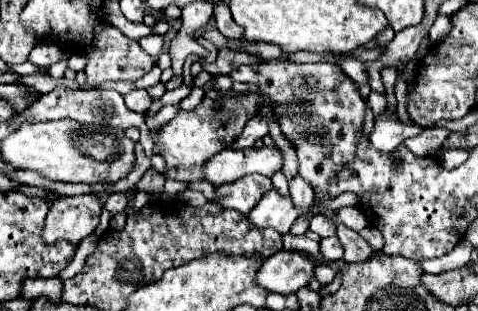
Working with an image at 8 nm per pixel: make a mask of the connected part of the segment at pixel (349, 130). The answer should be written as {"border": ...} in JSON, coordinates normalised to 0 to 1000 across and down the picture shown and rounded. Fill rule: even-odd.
{"border":[[[565,190],[527,209],[502,209],[485,222],[481,254],[531,267],[552,312],[569,325],[569,357],[594,428],[594,441],[619,473],[623,492],[623,563],[653,595],[665,640],[669,691],[703,723],[703,756],[720,794],[724,846],[753,846],[778,820],[774,788],[736,736],[728,736],[699,672],[682,666],[690,646],[686,595],[707,569],[720,531],[741,518],[745,473],[753,453],[766,325],[753,312],[745,267],[715,235],[699,203],[615,203],[603,190]]]}

